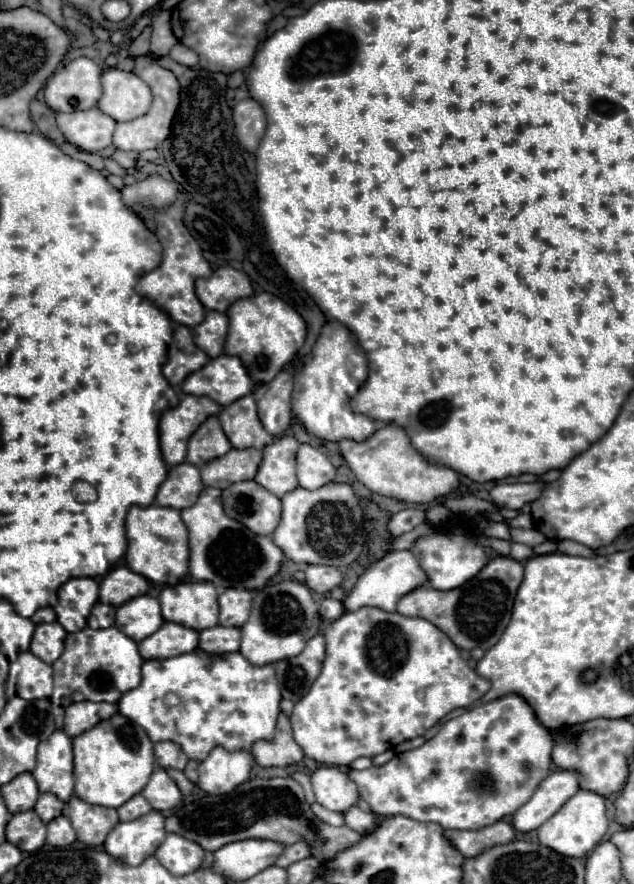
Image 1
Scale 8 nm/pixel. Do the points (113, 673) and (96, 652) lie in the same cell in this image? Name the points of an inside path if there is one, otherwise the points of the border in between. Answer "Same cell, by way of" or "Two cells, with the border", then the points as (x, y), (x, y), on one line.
Same cell, by way of (103, 664)

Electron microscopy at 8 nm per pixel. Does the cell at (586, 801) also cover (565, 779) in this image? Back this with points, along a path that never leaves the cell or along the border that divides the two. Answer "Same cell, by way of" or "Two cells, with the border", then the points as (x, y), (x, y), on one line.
Two cells, with the border (534, 833), (549, 818), (552, 818), (561, 809), (561, 806), (580, 789)

